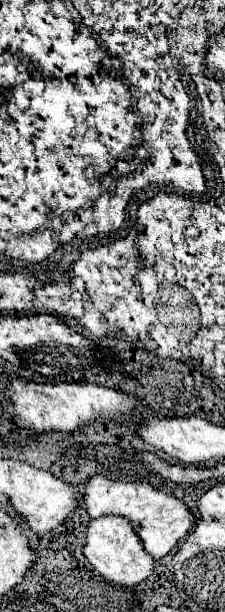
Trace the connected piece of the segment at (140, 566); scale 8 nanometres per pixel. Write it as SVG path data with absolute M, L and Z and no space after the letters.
M104 515L104 517L90 521L88 533L86 533L84 555L90 561L90 565L104 579L126 585L126 587L132 587L132 585L138 585L140 581L144 581L152 573L152 565L154 565L152 555L148 555L144 551L144 545L140 541L136 529L132 527L132 523L128 519L116 517L116 515Z

